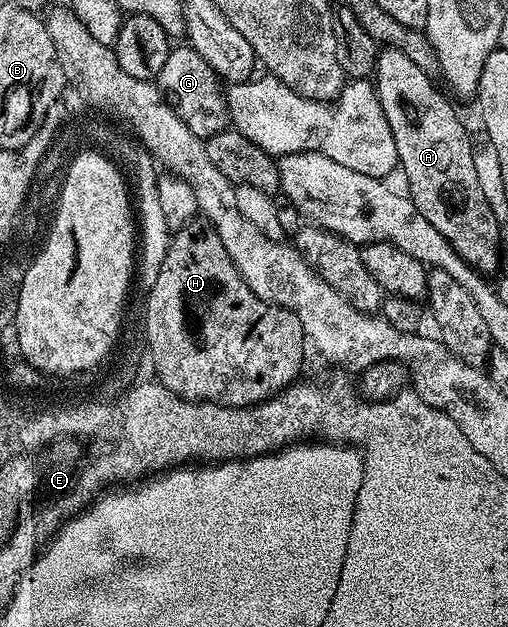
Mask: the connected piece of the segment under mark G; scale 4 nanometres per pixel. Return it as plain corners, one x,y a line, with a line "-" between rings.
171,46
168,61
164,61
164,66
160,68
156,86
166,99
166,104
177,113
180,121
184,121
184,125
188,125
188,129
192,129
192,133
196,133
196,137
205,141
227,130
230,108
226,106
223,80
219,79
212,65
196,53
194,47

